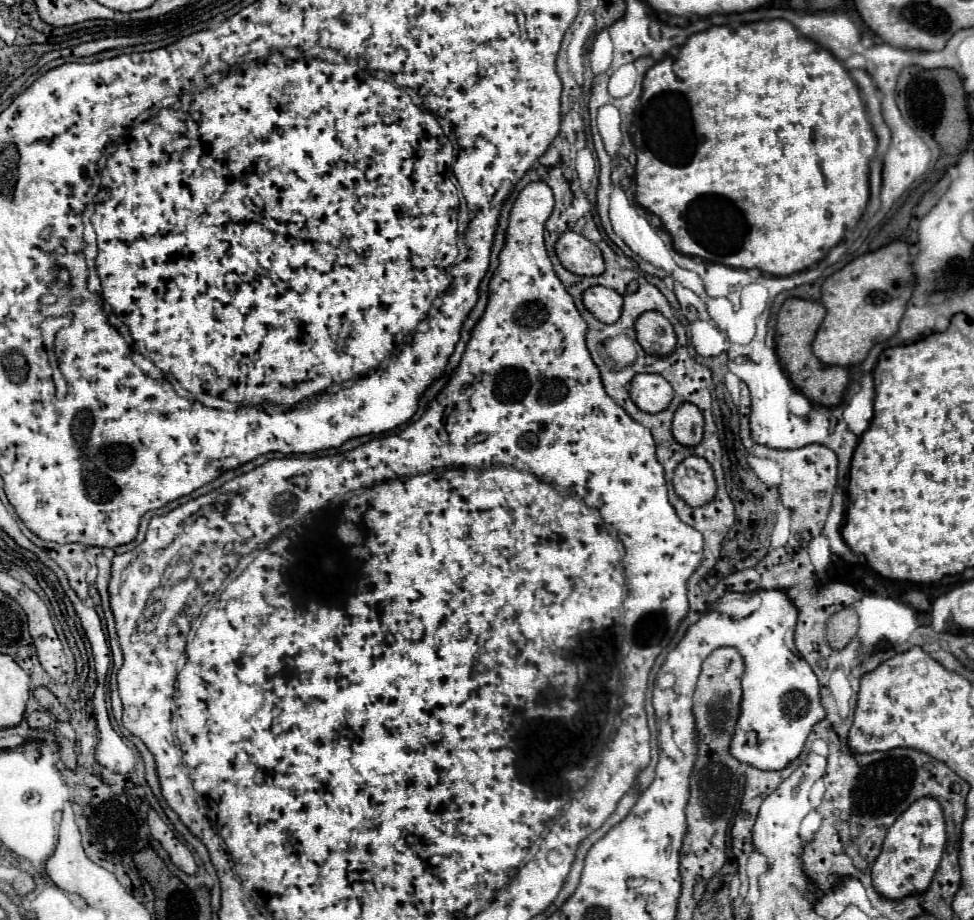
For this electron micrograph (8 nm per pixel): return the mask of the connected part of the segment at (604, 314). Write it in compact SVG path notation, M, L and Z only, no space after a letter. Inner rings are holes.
M594 285L586 289L582 301L584 307L602 323L614 323L622 313L622 297L614 289L602 285Z

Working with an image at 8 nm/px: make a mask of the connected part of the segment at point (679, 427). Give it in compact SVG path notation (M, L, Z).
M682 403L672 421L672 435L678 443L686 447L696 447L702 441L704 417L694 403Z

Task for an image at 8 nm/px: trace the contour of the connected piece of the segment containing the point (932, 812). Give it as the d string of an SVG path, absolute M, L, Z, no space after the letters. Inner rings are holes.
M932 797L918 799L888 829L888 835L882 845L882 853L878 855L872 867L874 889L884 899L890 901L900 901L902 897L908 895L926 893L940 865L944 845L946 845L946 827L944 827L944 815L940 803Z

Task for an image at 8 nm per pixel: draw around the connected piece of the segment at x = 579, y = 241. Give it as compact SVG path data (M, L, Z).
M566 231L556 241L556 255L560 263L576 275L604 273L604 259L600 249L576 231Z

